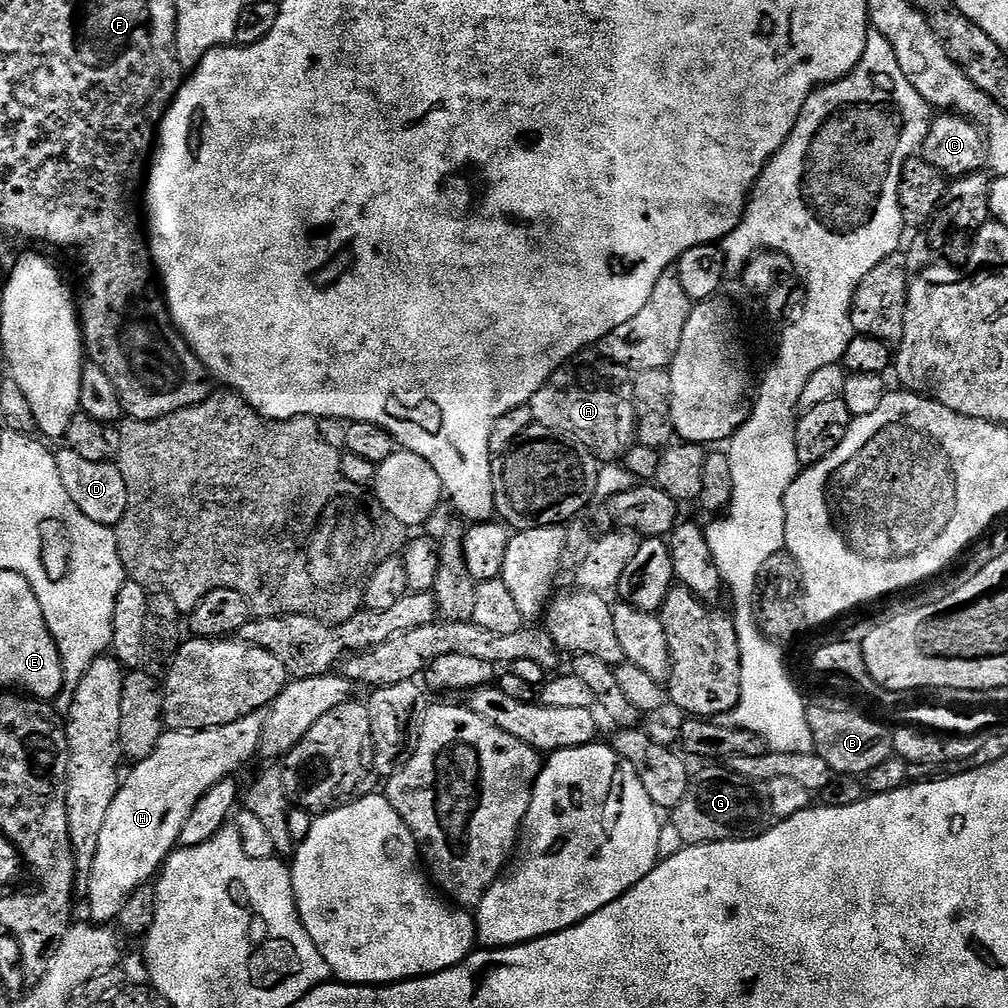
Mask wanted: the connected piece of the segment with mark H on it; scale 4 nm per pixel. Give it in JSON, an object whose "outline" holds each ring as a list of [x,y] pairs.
{"outline":[[[258,711],[217,728],[203,728],[197,732],[165,731],[147,760],[139,761],[136,769],[123,777],[114,806],[110,806],[110,814],[106,814],[106,826],[102,826],[102,838],[98,838],[98,854],[94,854],[94,866],[87,877],[88,912],[95,923],[104,926],[119,917],[134,890],[149,883],[180,844],[182,826],[186,826],[186,818],[190,818],[190,810],[198,806],[198,800],[212,786],[236,774],[232,772],[238,771],[252,755],[255,757],[259,753],[264,717],[265,713]]]}

